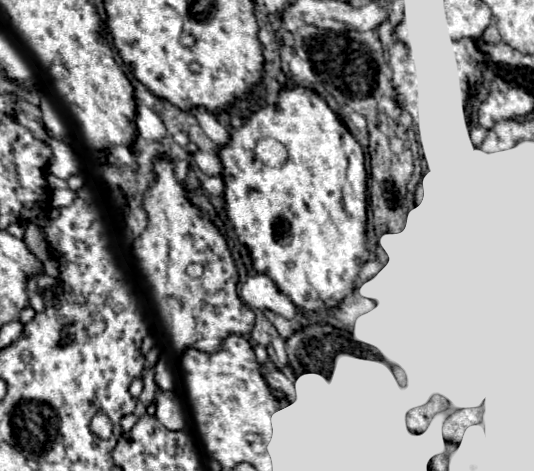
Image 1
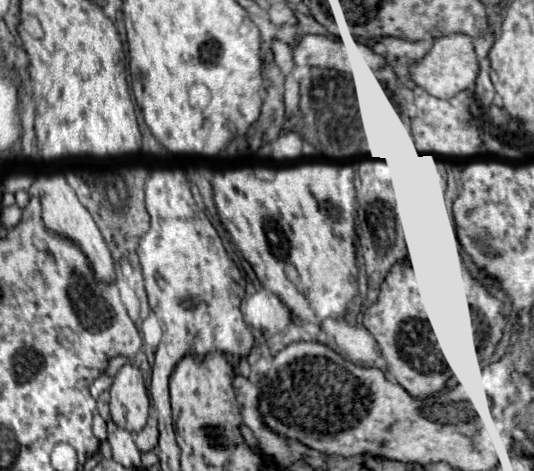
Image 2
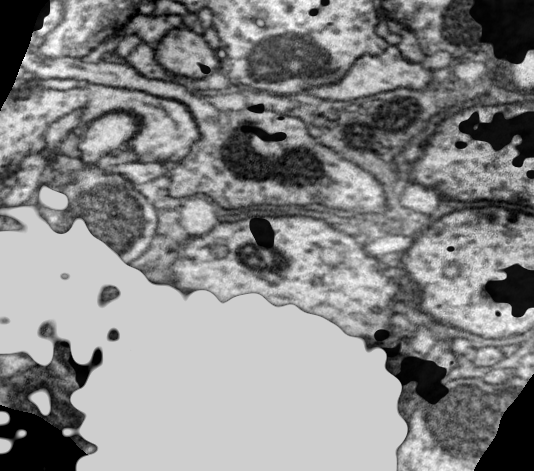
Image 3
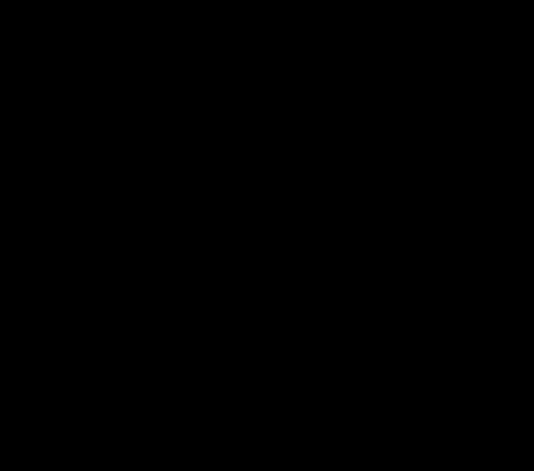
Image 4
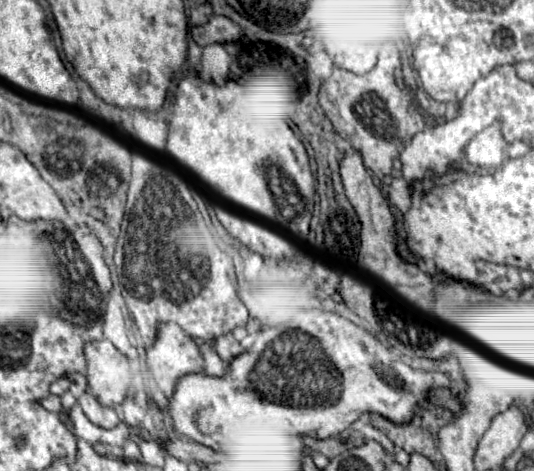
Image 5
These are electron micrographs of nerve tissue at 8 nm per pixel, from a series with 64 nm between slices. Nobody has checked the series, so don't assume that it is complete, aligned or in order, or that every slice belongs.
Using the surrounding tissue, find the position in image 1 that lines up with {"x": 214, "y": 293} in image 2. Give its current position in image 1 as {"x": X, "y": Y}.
{"x": 209, "y": 282}

